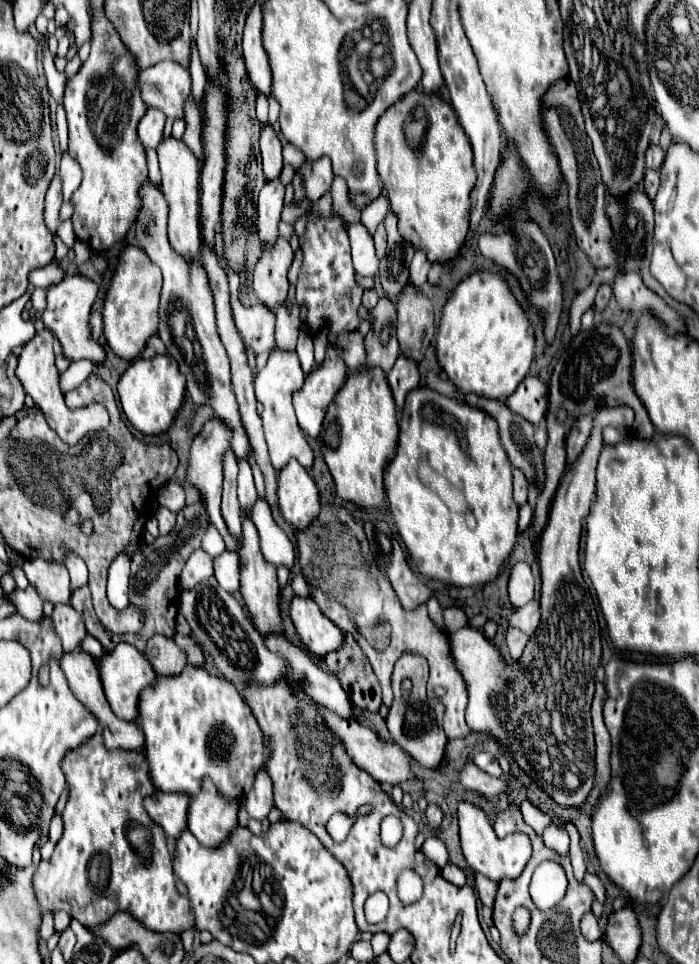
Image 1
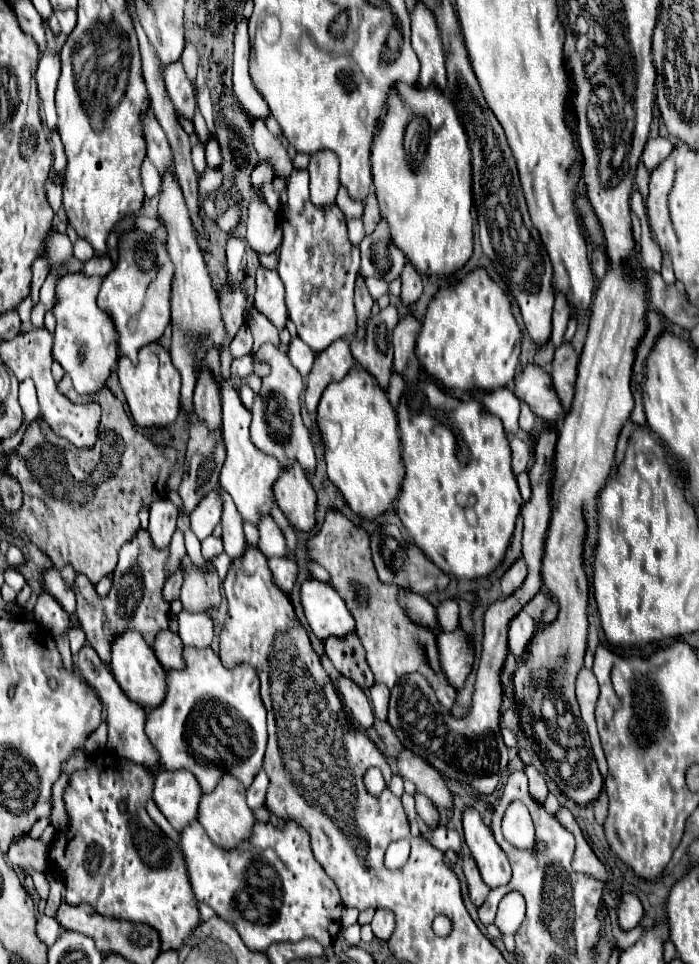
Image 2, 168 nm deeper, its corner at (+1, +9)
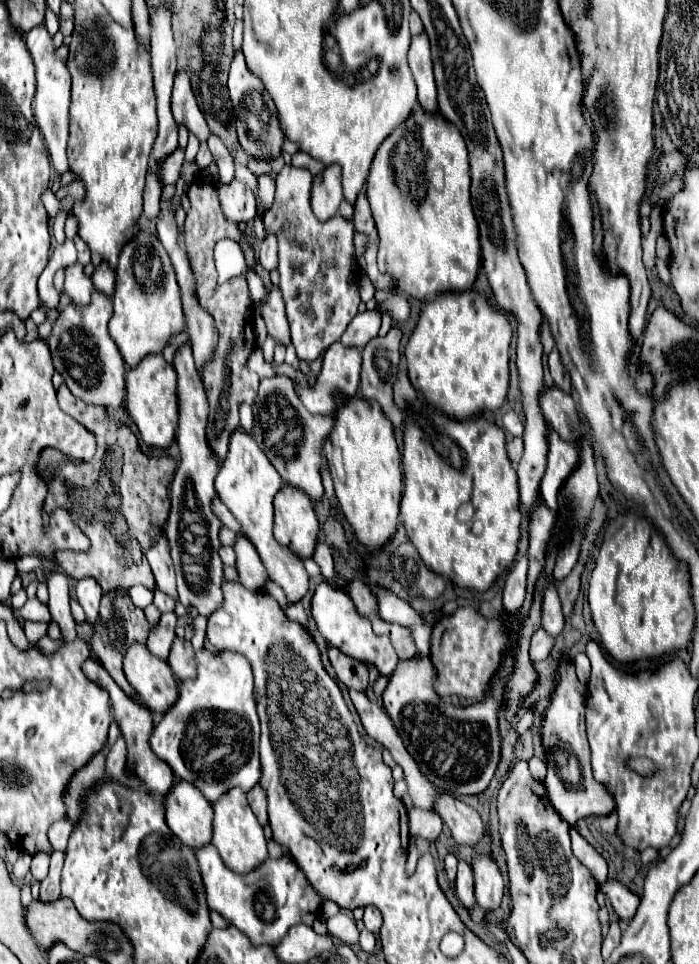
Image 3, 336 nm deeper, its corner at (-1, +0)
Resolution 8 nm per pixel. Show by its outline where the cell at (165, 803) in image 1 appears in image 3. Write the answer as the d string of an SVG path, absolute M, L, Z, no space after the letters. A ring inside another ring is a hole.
M178 781L164 797L166 823L188 847L200 847L212 839L212 805L192 783Z

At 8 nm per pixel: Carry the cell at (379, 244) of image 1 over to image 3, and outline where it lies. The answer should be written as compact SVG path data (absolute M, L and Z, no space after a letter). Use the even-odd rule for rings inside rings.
M362 191L358 195L358 201L354 205L354 227L358 233L364 233L364 235L374 235L376 231L376 223L372 219L372 211L370 211L370 205L368 205L368 199L366 199L366 193Z

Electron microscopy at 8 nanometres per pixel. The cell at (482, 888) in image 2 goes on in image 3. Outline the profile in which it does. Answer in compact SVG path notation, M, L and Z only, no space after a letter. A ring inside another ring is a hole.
M458 861L458 879L456 879L456 895L460 903L470 909L476 903L474 895L474 875L466 861Z

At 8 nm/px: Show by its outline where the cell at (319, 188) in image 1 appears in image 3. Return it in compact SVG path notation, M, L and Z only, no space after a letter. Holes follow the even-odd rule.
M330 165L322 173L314 177L312 185L312 211L316 219L328 221L338 213L338 207L342 203L342 191L340 191L340 167Z

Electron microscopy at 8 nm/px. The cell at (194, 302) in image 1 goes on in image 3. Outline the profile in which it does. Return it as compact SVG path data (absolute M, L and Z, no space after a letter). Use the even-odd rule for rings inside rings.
M236 429L230 439L226 461L222 463L218 475L216 475L216 493L224 501L224 505L232 511L232 515L240 521L244 535L252 541L256 547L270 579L280 585L286 593L286 599L300 601L308 591L308 573L300 561L300 557L286 551L284 545L280 545L274 537L274 505L272 499L278 493L282 485L282 479L278 471L272 467L264 451L258 447L252 435L248 435L244 429Z

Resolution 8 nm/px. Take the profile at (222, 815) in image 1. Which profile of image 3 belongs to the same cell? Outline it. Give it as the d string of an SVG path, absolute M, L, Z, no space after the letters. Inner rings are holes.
M240 789L226 791L214 805L214 835L212 845L220 851L222 861L236 873L248 873L258 867L262 861L268 859L266 839L262 833L262 825L258 823L256 815L248 807L246 793Z

